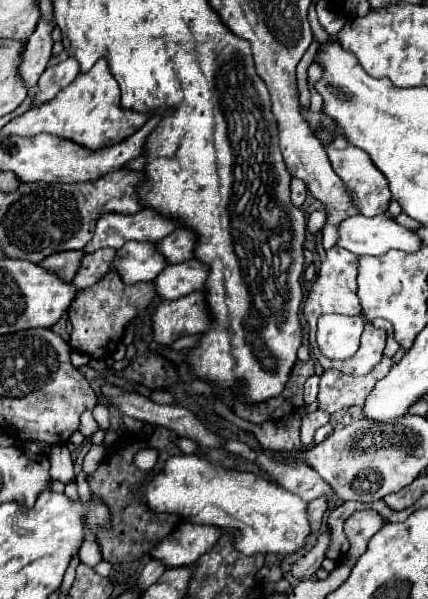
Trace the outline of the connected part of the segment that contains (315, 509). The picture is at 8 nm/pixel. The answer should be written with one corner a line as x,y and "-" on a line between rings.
314,499
308,503
308,521
310,521
310,535
316,537
324,527
324,513
326,513
326,499

